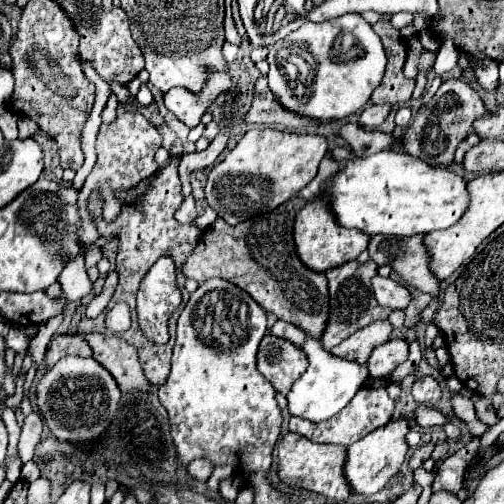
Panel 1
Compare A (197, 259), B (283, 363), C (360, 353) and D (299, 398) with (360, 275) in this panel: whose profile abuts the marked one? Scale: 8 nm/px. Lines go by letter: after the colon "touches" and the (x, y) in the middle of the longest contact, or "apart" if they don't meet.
A: touches (328, 304)
B: apart
C: touches (356, 331)
D: touches (322, 346)

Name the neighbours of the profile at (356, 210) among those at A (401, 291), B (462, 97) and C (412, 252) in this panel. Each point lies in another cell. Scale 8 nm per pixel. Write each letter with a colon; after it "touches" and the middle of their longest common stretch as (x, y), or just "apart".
A: apart
B: touches (424, 160)
C: touches (398, 235)

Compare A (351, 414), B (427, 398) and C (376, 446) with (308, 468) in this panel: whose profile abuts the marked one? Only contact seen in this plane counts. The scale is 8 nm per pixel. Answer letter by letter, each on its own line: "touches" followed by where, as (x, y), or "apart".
A: touches (317, 442)
B: apart
C: touches (345, 474)

